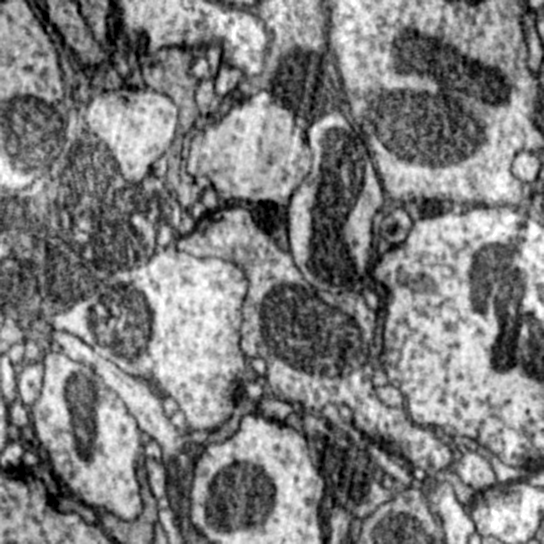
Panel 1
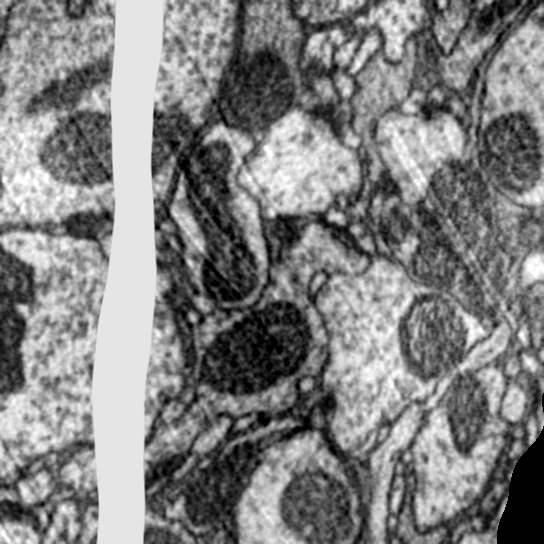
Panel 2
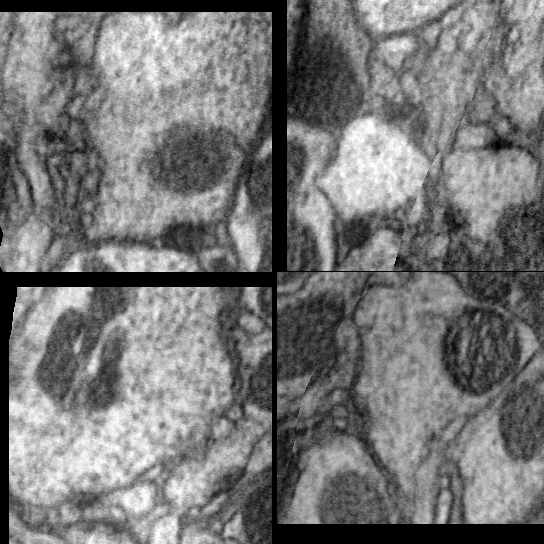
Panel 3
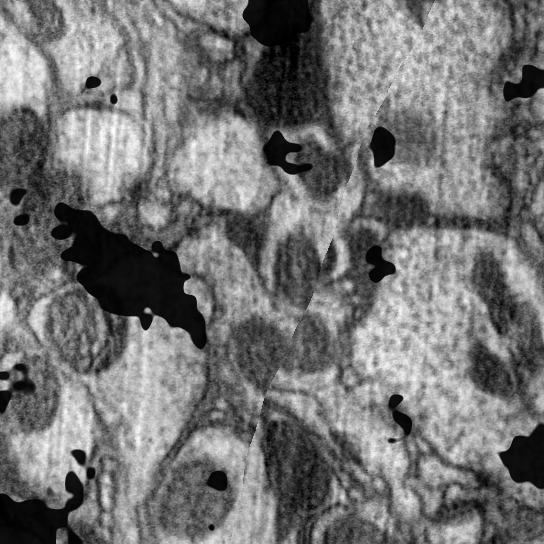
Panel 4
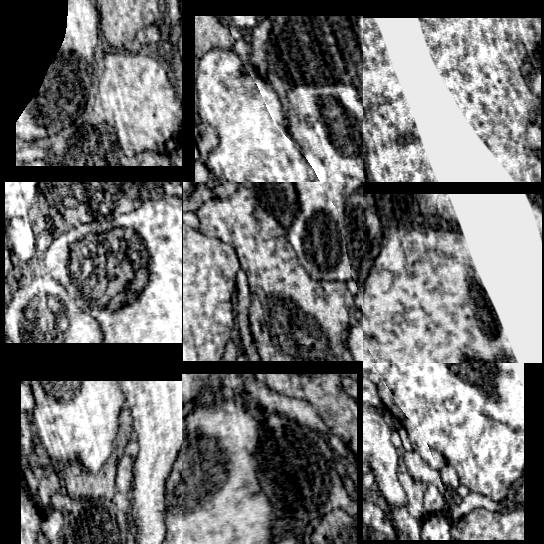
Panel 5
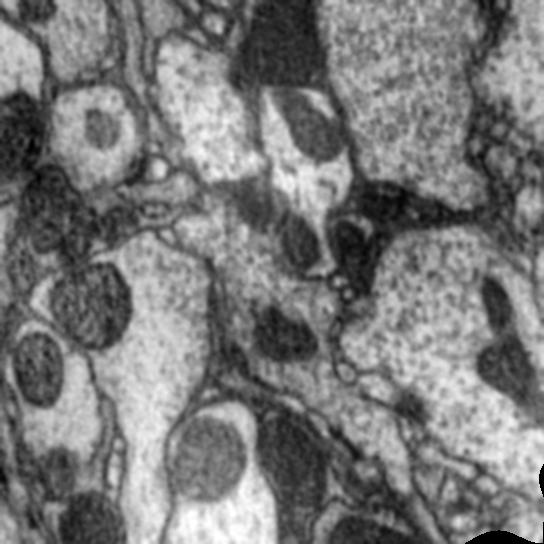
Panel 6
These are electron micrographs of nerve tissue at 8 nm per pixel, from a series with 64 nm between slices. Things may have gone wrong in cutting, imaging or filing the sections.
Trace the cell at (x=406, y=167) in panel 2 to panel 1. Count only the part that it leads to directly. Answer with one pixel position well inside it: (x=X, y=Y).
(x=138, y=126)

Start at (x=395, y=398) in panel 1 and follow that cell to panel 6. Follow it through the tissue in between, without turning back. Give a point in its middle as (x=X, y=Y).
(x=379, y=386)

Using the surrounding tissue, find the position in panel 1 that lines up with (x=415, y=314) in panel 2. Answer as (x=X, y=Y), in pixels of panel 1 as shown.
(x=140, y=298)

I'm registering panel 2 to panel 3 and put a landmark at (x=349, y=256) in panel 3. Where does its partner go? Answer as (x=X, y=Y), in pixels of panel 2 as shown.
(x=281, y=251)

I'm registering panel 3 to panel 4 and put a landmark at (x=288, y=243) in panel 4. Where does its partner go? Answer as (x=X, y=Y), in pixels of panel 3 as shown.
(x=305, y=239)

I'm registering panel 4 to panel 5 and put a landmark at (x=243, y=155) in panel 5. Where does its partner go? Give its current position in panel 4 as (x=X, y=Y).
(x=209, y=172)

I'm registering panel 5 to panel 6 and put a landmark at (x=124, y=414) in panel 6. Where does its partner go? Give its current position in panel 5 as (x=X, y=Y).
(x=143, y=418)

